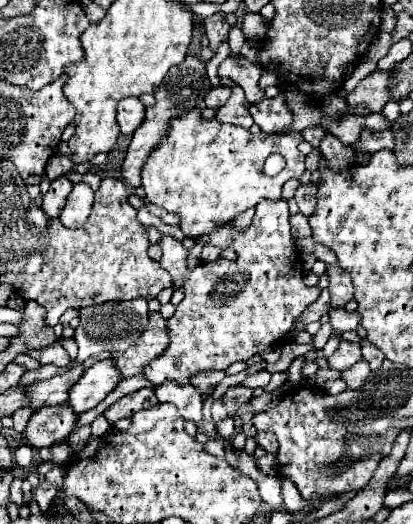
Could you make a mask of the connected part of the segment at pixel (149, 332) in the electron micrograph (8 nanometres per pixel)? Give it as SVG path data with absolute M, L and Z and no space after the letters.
M150 312L148 326L142 332L140 342L130 346L124 352L114 352L112 358L122 378L130 378L130 376L140 374L146 364L162 356L168 344L170 344L170 330L166 326L166 320L160 316L160 312Z

